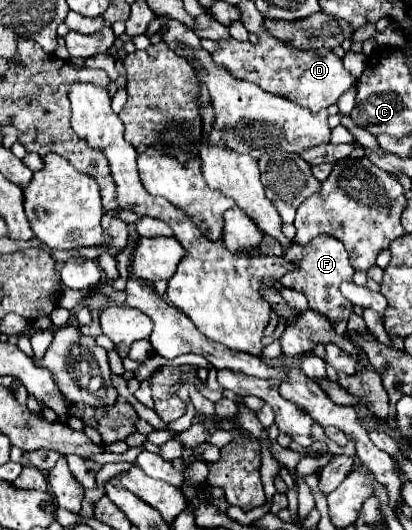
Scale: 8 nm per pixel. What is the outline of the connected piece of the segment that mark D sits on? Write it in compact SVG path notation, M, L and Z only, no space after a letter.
M231 38L219 44L221 50L213 54L213 62L231 72L233 78L253 82L265 92L289 98L311 112L329 108L355 84L355 78L343 66L343 60L331 50L291 50L275 38L259 38L257 44Z

